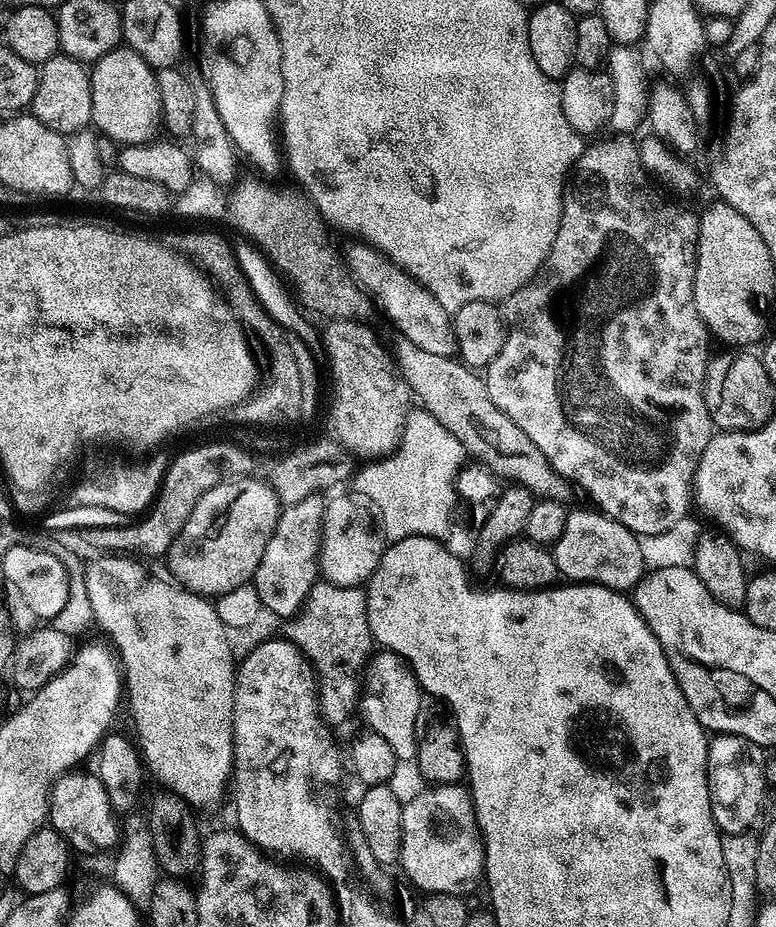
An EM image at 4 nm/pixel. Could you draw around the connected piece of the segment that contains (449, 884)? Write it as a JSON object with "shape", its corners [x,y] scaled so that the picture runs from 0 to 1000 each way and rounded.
{"shape":[[[591,845],[567,846],[549,852],[518,871],[518,913],[513,936],[526,944],[534,957],[543,958],[543,963],[602,968],[603,962],[612,960],[613,953],[620,953],[624,943],[624,910],[613,891],[606,855]]]}

